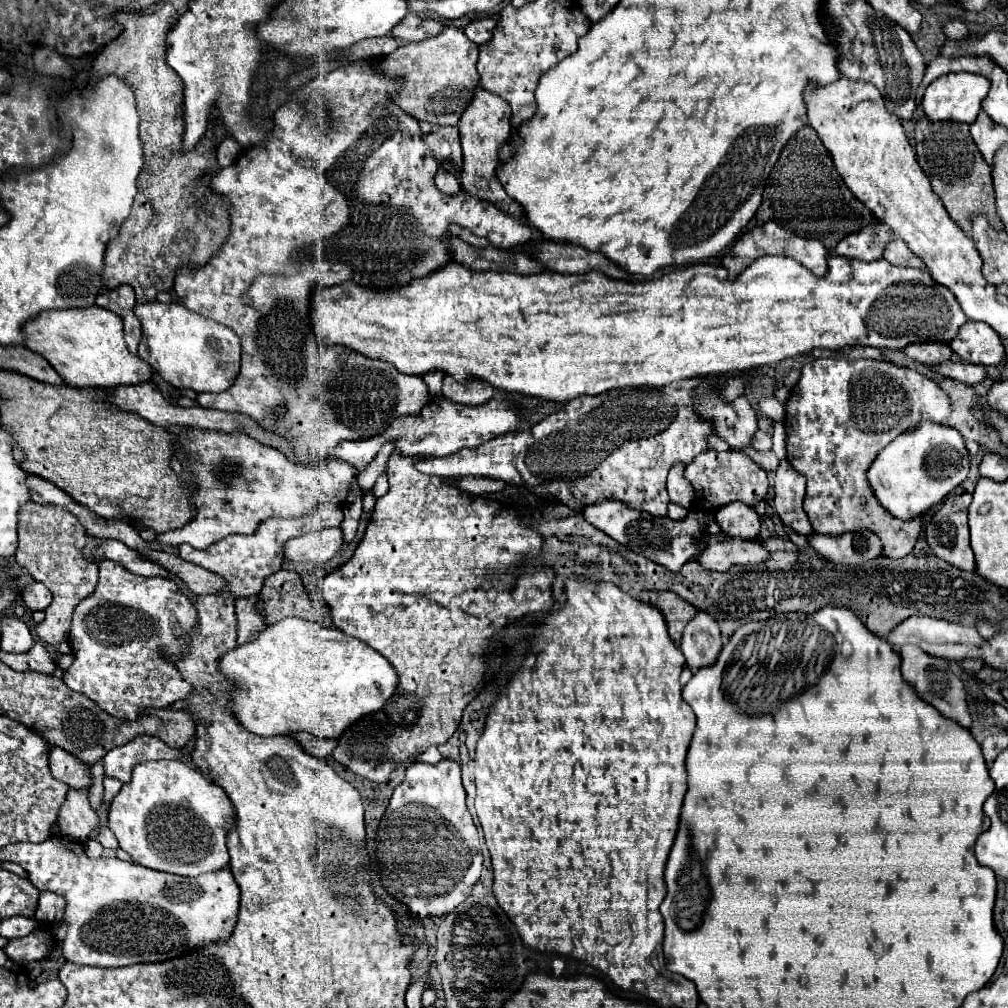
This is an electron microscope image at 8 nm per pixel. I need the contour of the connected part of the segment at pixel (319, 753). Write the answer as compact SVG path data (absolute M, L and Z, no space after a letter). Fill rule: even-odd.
M299 732L295 740L301 744L301 748L305 752L309 752L315 758L327 758L327 756L331 756L331 752L335 748L335 740L323 740L313 734L305 734L305 732Z

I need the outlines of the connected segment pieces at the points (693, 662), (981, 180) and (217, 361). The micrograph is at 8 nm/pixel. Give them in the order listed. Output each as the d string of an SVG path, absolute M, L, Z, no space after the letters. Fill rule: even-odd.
M697 610L695 618L683 630L681 650L685 654L685 664L693 672L703 666L709 666L715 662L721 648L723 642L717 622L705 610Z
M923 116L915 126L915 152L923 172L931 180L933 192L939 194L949 216L967 236L971 236L973 214L985 214L991 224L997 220L991 166L983 160L979 148L975 146L969 134L969 124L931 122L927 116Z
M179 302L137 304L135 314L143 326L139 358L149 362L151 368L175 388L191 388L197 394L223 392L239 376L241 340L231 328L191 312Z

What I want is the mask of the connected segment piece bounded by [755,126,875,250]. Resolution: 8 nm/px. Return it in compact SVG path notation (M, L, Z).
M803 126L783 148L767 180L763 202L755 218L759 226L773 220L801 238L819 236L827 250L835 250L839 240L843 240L847 234L875 222L871 210L851 194L841 176L835 172L827 150L821 146L821 140L817 140L817 132L811 126Z

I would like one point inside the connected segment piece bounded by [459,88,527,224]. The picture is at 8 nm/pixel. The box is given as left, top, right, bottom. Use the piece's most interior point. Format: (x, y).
(484, 126)

